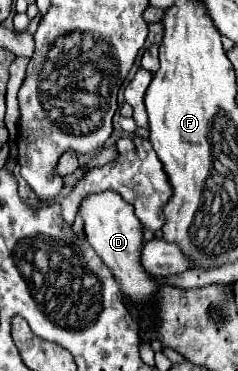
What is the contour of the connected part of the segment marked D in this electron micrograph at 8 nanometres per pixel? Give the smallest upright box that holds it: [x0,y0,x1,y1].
[78,191,156,307]

